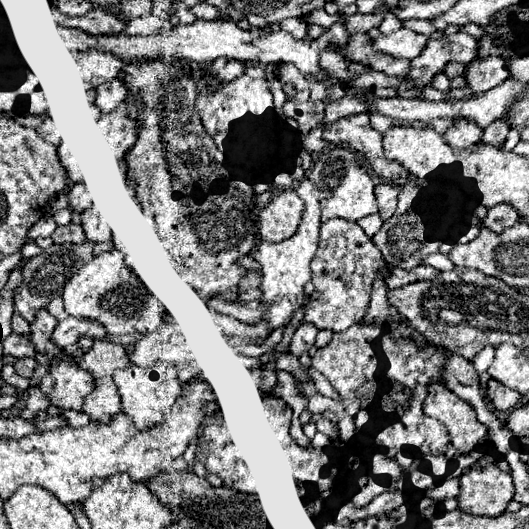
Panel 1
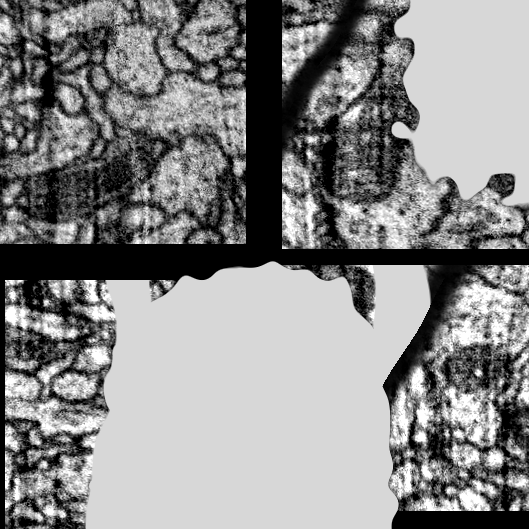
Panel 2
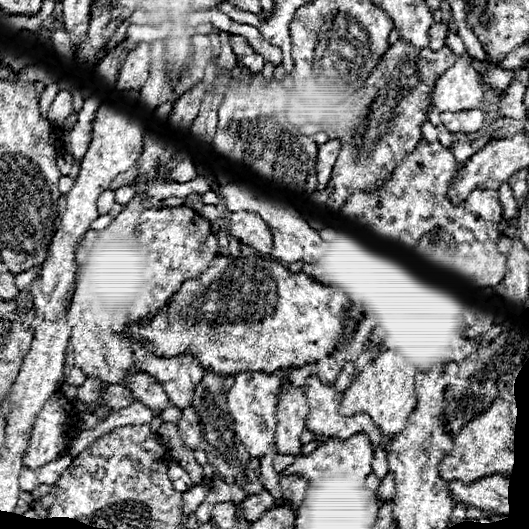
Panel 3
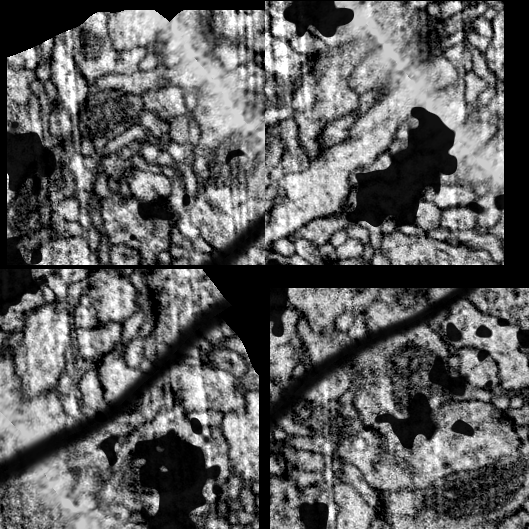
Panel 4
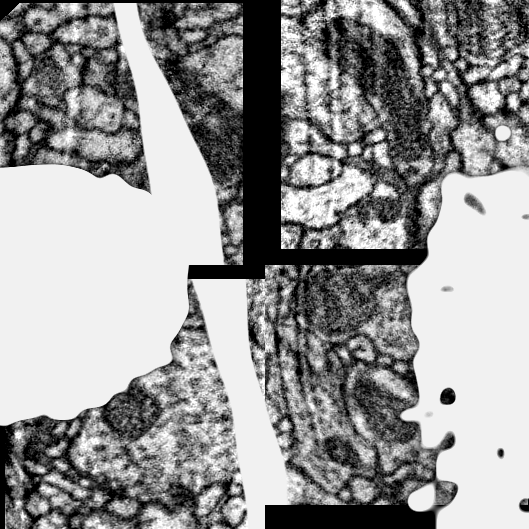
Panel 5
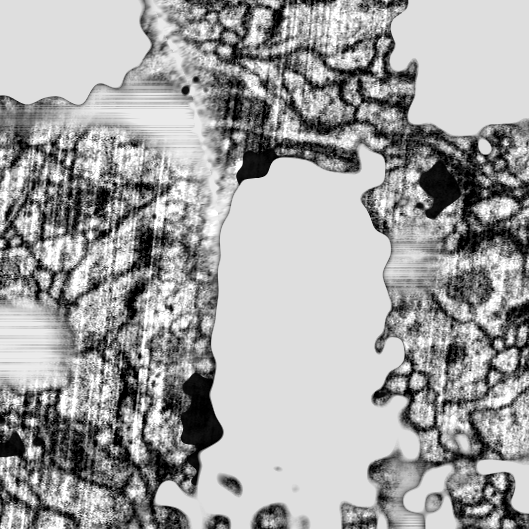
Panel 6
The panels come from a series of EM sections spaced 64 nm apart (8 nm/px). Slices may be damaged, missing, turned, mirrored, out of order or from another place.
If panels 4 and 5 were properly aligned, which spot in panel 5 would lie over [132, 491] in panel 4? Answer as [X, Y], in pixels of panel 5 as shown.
[365, 374]

